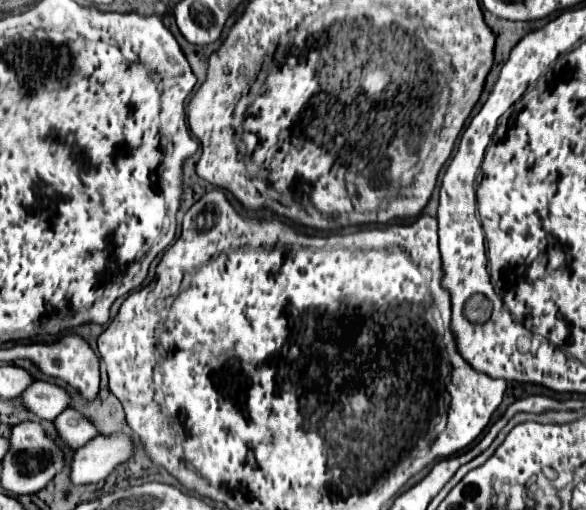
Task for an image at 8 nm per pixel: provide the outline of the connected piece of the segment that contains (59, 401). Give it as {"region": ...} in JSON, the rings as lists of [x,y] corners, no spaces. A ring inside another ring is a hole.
{"region":[[[36,381],[32,383],[22,395],[20,395],[20,405],[24,405],[34,417],[38,419],[56,419],[60,411],[68,407],[68,393],[52,383],[46,381]]]}

